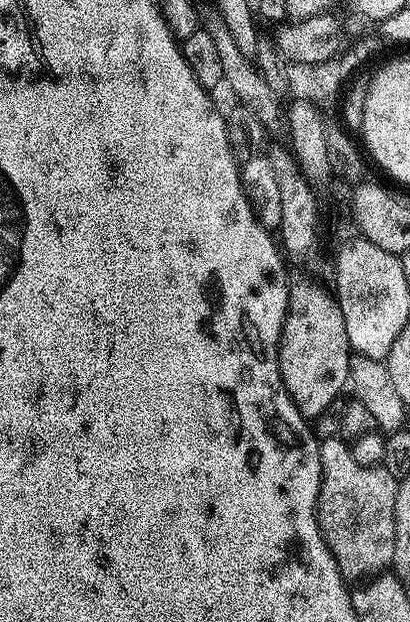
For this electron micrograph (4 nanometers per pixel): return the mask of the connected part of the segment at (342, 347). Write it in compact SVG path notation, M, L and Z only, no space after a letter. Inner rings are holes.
M296 284L287 304L287 323L279 346L279 370L288 395L303 417L317 419L341 397L342 389L349 385L352 360L353 350L336 298L311 285Z

